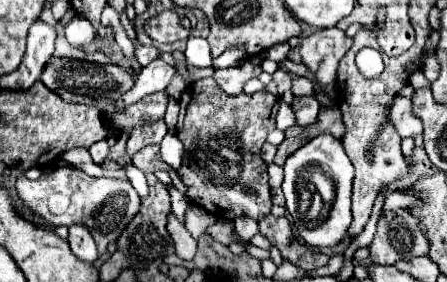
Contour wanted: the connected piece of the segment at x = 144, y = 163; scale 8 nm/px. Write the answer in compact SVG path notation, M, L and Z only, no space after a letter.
M147 145L147 147L143 147L141 151L137 151L135 157L133 157L133 163L135 163L143 173L153 173L153 171L157 171L157 169L169 171L169 165L161 159L159 145Z

